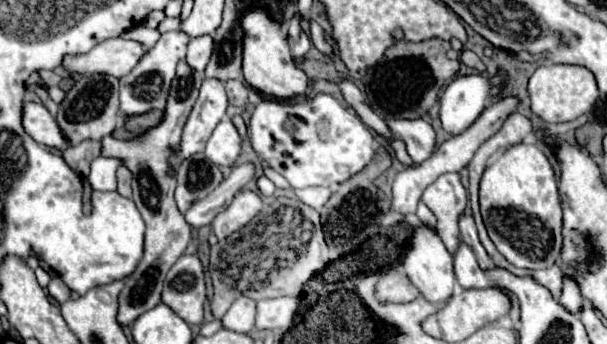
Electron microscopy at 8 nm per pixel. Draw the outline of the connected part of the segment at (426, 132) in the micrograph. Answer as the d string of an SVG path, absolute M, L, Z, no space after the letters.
M385 119L395 137L405 141L407 153L415 163L431 157L435 147L435 131L423 119Z

